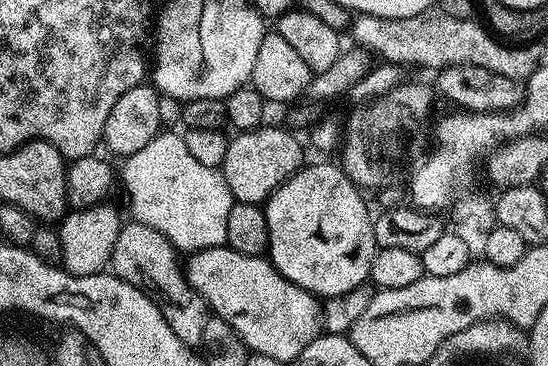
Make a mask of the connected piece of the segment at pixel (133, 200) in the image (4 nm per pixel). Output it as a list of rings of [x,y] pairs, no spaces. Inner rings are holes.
[[[173,131],[158,133],[147,147],[124,158],[122,165],[125,166],[121,169],[121,181],[129,196],[132,220],[155,227],[155,231],[166,237],[178,251],[210,249],[225,244],[227,211],[231,211],[234,202],[227,179],[220,168],[200,164],[187,151],[181,135]]]

